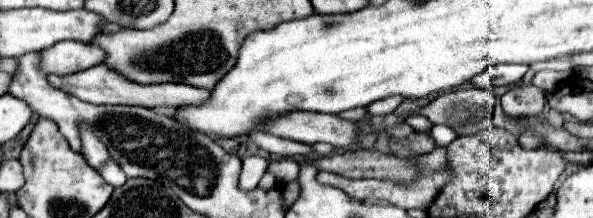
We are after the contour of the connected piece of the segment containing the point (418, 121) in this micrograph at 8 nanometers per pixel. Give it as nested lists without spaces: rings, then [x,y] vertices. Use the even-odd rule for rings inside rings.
[[[413,114],[413,116],[407,116],[405,122],[407,122],[413,130],[417,130],[417,132],[429,132],[431,126],[433,126],[425,116],[415,116],[415,114]]]

